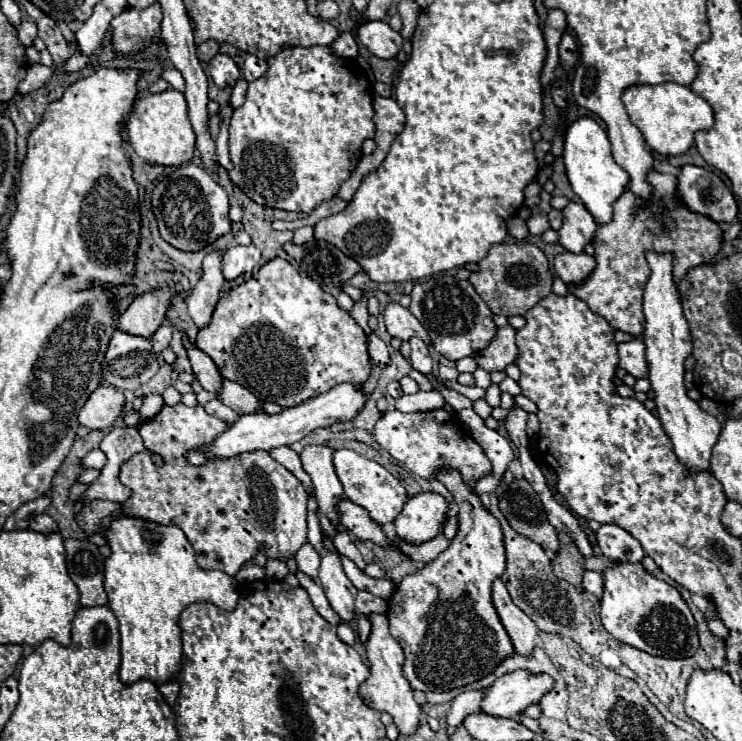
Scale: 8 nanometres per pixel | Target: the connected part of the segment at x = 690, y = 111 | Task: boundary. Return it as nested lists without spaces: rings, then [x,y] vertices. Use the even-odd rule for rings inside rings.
[[[665,82],[657,86],[635,84],[623,92],[623,104],[631,122],[641,130],[649,148],[667,154],[679,156],[693,144],[693,134],[697,130],[709,130],[713,126],[713,108],[707,100],[695,94],[691,88]]]

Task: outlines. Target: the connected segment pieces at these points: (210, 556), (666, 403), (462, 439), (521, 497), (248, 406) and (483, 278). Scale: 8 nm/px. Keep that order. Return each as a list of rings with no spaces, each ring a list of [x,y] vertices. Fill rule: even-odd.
[[[181,402],[175,406],[163,406],[163,410],[153,420],[143,422],[139,428],[139,434],[143,438],[147,452],[155,452],[157,456],[161,456],[163,464],[157,466],[151,460],[151,456],[145,452],[131,456],[121,466],[119,480],[133,490],[133,496],[125,504],[93,500],[81,510],[81,514],[77,516],[77,522],[87,534],[99,530],[101,520],[105,520],[113,512],[145,518],[157,524],[175,524],[185,532],[187,540],[191,542],[201,568],[223,570],[229,576],[235,576],[239,568],[257,554],[259,548],[265,548],[265,554],[269,558],[287,560],[307,542],[307,492],[301,486],[301,482],[285,466],[275,462],[271,454],[265,450],[245,452],[245,454],[233,456],[231,460],[213,460],[211,464],[205,464],[205,466],[191,466],[185,460],[187,450],[211,442],[219,432],[225,432],[225,428],[227,424],[215,416],[209,416],[203,410],[203,406],[189,408]]]
[[[647,252],[647,262],[651,268],[649,284],[645,286],[643,296],[643,312],[645,312],[645,334],[643,342],[647,346],[647,362],[649,362],[649,382],[655,392],[655,404],[661,418],[661,424],[667,432],[667,436],[673,442],[673,450],[681,464],[685,464],[691,470],[709,470],[709,458],[711,450],[719,440],[721,424],[715,416],[701,410],[701,406],[687,396],[683,378],[685,374],[685,358],[691,354],[693,342],[689,334],[687,320],[681,310],[679,292],[675,288],[673,276],[671,276],[671,262],[673,258],[669,254],[655,254]]]
[[[431,410],[423,416],[409,416],[403,412],[385,412],[373,430],[375,440],[401,464],[421,478],[433,478],[441,468],[455,468],[465,482],[479,480],[491,472],[491,462],[483,448],[463,432],[457,416],[449,416],[443,410]]]
[[[525,478],[511,480],[507,490],[499,496],[499,510],[515,532],[535,540],[543,548],[551,548],[553,552],[559,550],[557,530],[549,524],[537,492]]]
[[[223,380],[223,392],[219,394],[219,398],[223,404],[227,404],[239,414],[255,414],[263,410],[263,402],[257,396],[231,380]]]
[[[527,242],[515,244],[495,244],[491,252],[479,262],[479,272],[471,274],[469,282],[475,286],[477,294],[487,302],[493,314],[501,316],[523,316],[541,298],[551,294],[553,274],[549,270],[549,260],[545,254]]]

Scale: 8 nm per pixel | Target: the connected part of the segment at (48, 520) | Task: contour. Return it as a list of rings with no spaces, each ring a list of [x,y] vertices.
[[[37,514],[37,516],[31,520],[31,526],[29,526],[29,528],[35,530],[35,532],[47,534],[47,532],[55,532],[55,530],[57,530],[57,524],[55,524],[55,520],[53,520],[51,516],[47,516],[47,514]]]

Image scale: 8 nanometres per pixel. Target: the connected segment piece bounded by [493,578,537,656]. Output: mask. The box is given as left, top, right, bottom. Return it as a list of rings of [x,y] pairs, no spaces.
[[[499,578],[493,582],[493,602],[495,602],[495,610],[501,618],[501,624],[505,626],[507,634],[511,636],[515,652],[529,656],[535,648],[535,638],[537,638],[535,622],[521,608],[517,608],[513,604],[505,584]]]

